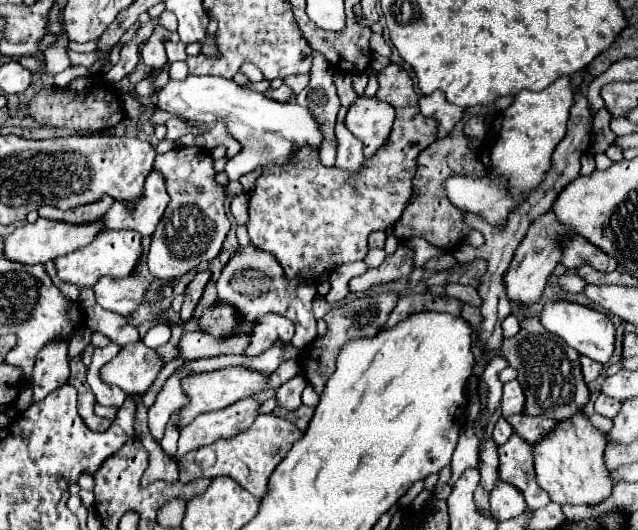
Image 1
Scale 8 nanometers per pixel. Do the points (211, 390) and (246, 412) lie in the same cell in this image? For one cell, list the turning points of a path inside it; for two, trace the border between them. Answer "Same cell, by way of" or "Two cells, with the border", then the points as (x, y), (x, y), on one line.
Two cells, with the border (189, 423), (196, 416), (204, 412), (213, 412), (227, 408), (234, 404), (234, 402), (238, 402), (238, 400), (251, 397), (258, 398)

